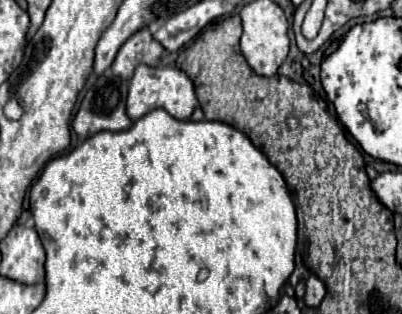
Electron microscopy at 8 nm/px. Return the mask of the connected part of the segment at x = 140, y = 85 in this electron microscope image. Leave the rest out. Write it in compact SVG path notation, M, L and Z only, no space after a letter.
M141 64L135 68L135 74L129 84L129 96L127 96L127 114L131 120L137 120L139 116L143 116L155 108L167 110L177 120L187 120L191 116L191 112L195 110L195 106L197 106L197 98L195 98L193 82L177 66L145 66L145 64Z

